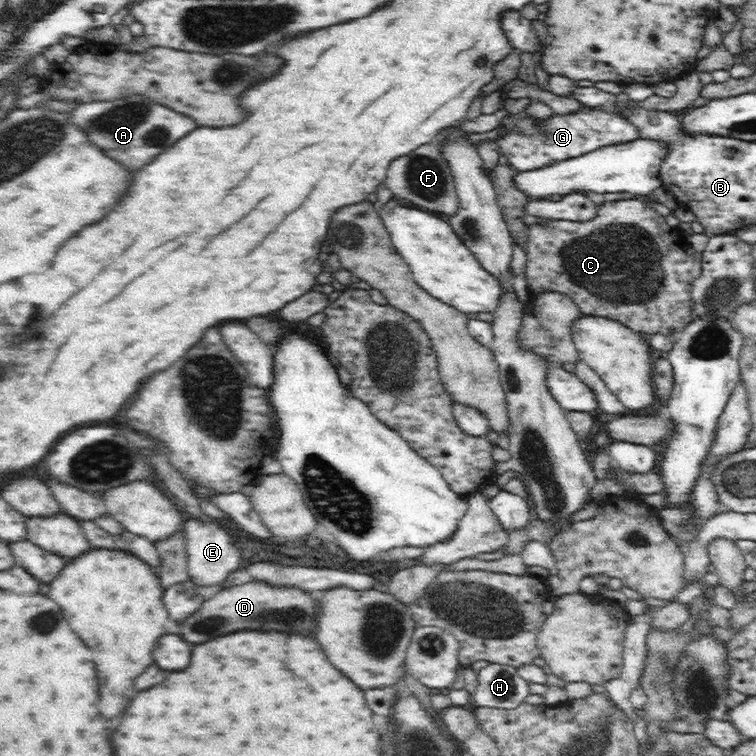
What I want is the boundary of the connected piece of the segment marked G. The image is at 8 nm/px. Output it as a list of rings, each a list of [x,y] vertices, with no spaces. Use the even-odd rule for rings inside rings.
[[[607,108],[554,114],[540,123],[534,122],[526,111],[522,111],[506,120],[506,128],[508,134],[500,144],[506,150],[510,166],[520,171],[542,169],[554,162],[593,153],[604,146],[622,145],[639,137],[639,129],[635,125],[617,111],[610,113]]]

